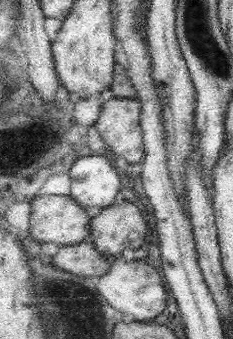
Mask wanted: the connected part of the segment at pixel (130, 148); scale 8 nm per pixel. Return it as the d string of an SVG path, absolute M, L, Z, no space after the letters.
M111 97L103 100L93 127L109 147L109 156L123 157L128 164L141 161L139 112L140 105L135 99Z

